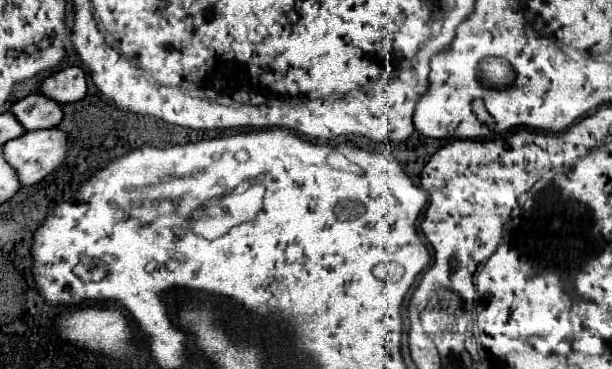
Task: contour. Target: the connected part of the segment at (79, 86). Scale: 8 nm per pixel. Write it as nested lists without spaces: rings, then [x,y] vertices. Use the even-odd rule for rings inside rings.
[[[66,67],[42,83],[42,93],[58,103],[74,103],[86,97],[86,73],[80,67]]]

